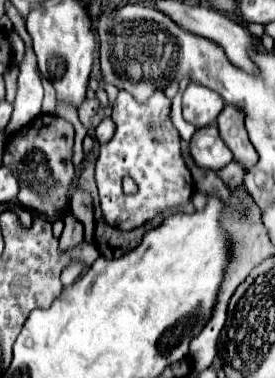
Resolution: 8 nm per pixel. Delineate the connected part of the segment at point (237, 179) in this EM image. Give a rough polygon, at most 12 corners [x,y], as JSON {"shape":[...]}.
{"shape":[[231,162],[217,176],[235,190],[243,184],[245,170]]}

